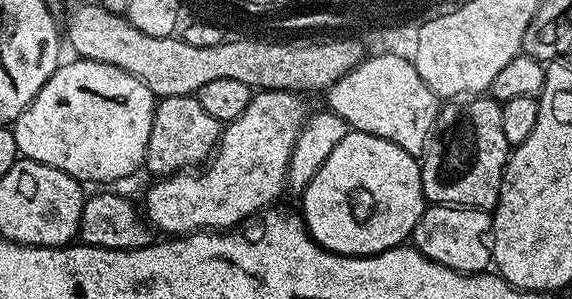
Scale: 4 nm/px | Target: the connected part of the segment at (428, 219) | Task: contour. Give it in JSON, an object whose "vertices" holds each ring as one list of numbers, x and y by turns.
{"vertices":[[431,205,424,208,417,227,411,232,414,248,421,251,433,263,441,263,458,273,482,273,492,264,491,223,493,217,486,209,464,209,457,205]]}

